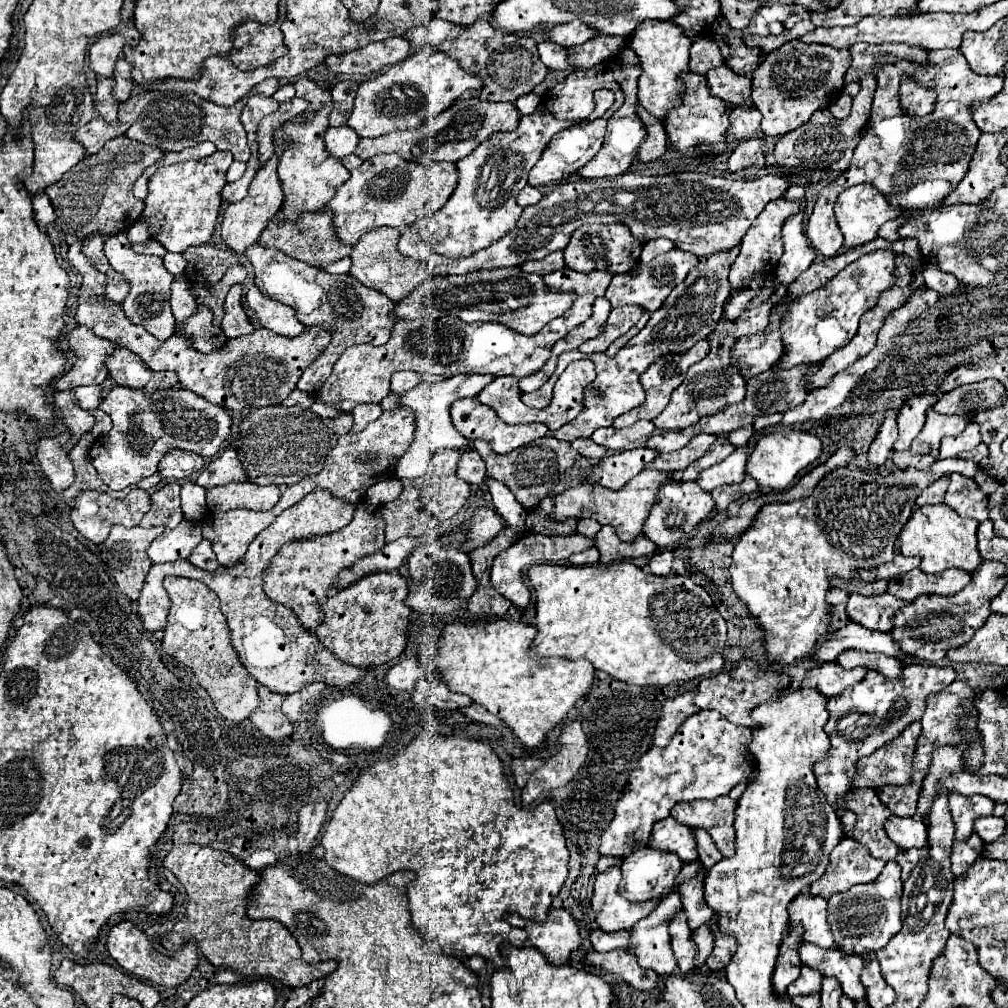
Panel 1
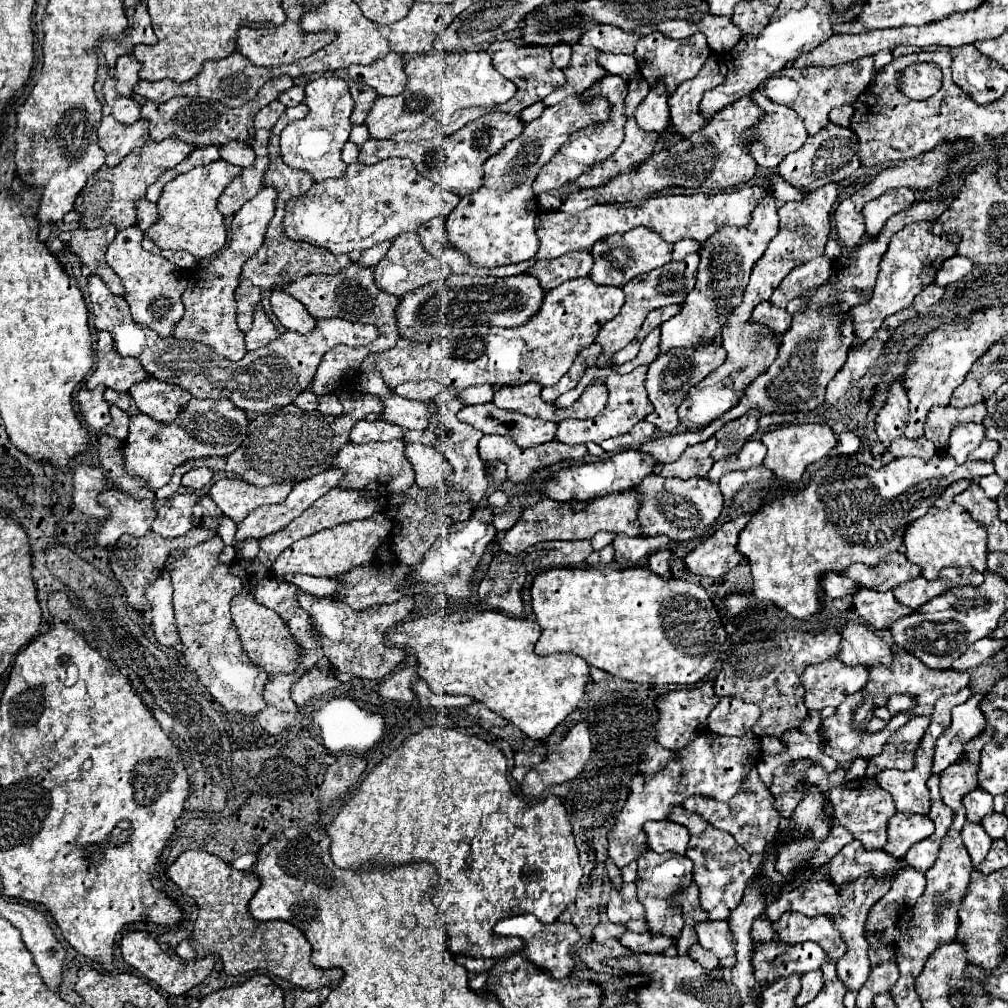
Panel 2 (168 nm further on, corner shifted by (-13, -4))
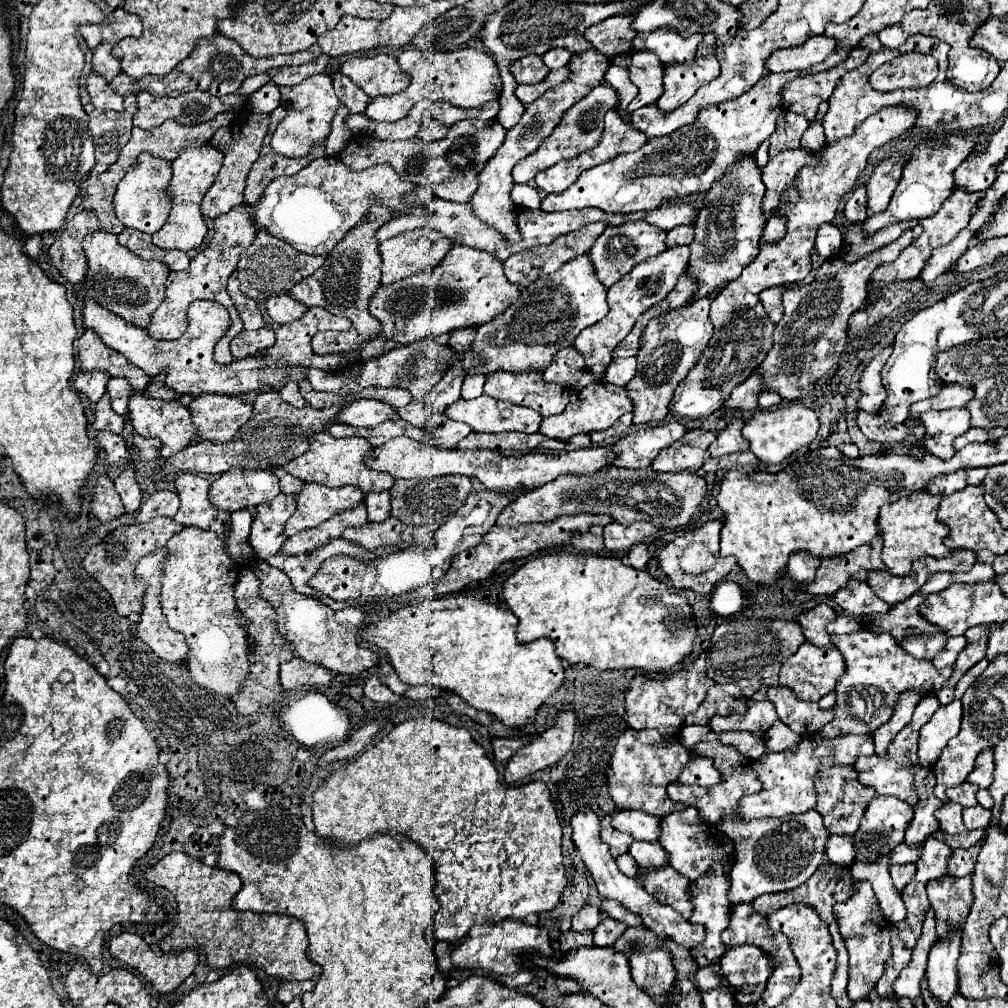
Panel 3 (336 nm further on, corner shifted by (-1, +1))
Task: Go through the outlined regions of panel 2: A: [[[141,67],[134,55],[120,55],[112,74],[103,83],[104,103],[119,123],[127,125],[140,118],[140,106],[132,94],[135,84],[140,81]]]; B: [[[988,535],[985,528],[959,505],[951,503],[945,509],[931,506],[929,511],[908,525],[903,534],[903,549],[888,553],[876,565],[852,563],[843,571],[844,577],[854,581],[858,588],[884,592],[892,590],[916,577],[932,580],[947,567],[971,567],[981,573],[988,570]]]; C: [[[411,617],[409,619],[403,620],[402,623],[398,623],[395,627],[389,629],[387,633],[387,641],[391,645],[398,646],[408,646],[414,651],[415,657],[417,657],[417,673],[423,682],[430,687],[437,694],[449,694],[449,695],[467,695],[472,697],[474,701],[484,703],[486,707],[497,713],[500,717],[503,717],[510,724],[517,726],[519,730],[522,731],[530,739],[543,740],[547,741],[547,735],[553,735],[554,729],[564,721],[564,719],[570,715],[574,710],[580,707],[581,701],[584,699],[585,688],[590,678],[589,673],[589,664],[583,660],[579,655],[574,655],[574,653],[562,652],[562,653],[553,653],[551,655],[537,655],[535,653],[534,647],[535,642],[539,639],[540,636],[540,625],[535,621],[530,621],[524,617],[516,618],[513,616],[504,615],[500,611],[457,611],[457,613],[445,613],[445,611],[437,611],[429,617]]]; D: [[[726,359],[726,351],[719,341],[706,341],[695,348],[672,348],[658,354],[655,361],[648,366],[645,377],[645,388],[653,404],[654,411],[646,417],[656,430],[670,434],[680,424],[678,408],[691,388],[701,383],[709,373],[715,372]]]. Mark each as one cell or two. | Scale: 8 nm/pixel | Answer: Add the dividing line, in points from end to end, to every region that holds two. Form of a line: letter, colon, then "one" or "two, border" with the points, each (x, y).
A: two, border (112, 73), (116, 91), (119, 94), (131, 96)
B: two, border (902, 550), (903, 555), (919, 568), (920, 575)
C: one
D: one

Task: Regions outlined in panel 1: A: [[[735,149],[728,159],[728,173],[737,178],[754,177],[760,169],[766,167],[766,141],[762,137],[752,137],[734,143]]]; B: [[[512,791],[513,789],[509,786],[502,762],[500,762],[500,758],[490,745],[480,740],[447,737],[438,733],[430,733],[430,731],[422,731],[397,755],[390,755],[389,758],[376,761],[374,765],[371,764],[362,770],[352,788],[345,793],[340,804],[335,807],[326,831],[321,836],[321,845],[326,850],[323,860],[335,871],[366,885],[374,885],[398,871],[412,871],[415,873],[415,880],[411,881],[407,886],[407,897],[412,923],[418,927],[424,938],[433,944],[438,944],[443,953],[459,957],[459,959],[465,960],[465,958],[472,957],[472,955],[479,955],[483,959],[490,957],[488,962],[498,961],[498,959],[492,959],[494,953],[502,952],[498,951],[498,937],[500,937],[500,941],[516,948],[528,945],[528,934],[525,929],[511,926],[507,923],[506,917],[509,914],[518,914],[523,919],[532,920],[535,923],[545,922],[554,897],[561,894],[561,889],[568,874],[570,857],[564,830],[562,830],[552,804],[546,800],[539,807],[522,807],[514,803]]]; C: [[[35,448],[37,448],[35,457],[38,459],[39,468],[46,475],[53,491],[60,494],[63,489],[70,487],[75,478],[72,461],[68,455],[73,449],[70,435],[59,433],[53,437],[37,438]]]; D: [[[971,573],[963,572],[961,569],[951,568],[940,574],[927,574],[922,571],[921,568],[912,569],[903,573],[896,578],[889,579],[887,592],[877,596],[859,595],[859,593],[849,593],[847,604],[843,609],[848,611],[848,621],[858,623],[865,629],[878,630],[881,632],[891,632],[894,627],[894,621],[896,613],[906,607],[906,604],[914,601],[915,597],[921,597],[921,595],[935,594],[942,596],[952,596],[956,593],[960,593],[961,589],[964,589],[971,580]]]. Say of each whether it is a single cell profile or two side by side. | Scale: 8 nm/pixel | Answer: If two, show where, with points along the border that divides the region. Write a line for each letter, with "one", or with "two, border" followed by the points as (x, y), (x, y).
A: one
B: one
C: one
D: two, border (886, 592), (897, 596), (908, 602)

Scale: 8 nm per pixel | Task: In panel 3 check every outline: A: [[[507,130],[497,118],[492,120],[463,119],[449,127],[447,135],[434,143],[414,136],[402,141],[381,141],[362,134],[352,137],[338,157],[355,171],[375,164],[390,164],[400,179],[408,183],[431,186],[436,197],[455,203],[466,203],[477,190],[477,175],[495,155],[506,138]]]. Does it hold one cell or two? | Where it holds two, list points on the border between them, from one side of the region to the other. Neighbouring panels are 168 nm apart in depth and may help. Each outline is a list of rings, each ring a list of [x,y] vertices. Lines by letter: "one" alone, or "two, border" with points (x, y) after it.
A: one

